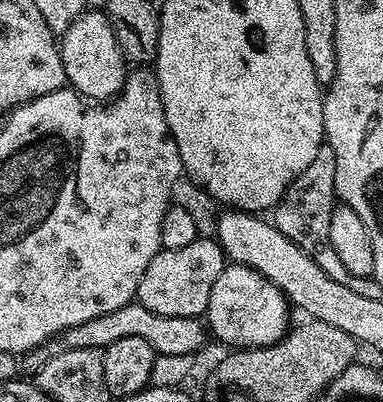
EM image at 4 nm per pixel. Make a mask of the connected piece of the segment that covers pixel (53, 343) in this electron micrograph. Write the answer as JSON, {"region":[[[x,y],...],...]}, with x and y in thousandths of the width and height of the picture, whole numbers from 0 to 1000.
{"region":[[[345,751],[316,761],[316,771],[285,771],[285,781],[264,791],[238,791],[232,801],[211,801],[211,811],[191,811],[180,821],[149,828],[107,861],[65,878],[55,896],[55,915],[63,928],[89,930],[104,925],[131,896],[180,871],[222,871],[225,866],[266,871],[295,851],[308,851],[313,841],[379,841],[379,851],[389,851],[389,861],[399,861],[407,881],[420,886],[473,881],[507,888],[509,873],[546,846],[546,826],[527,794],[504,786],[452,791],[431,781],[399,781],[399,771],[379,771],[379,761]]]}

